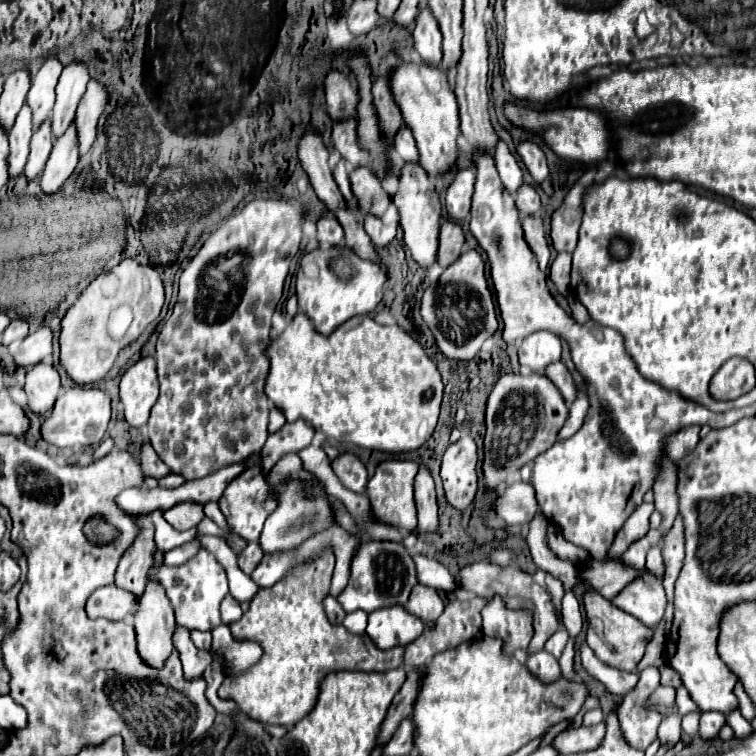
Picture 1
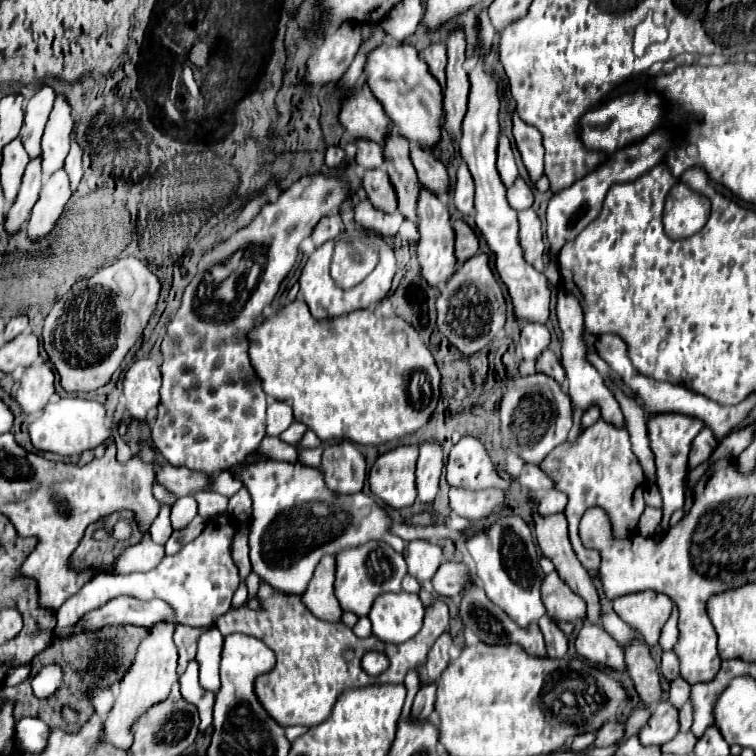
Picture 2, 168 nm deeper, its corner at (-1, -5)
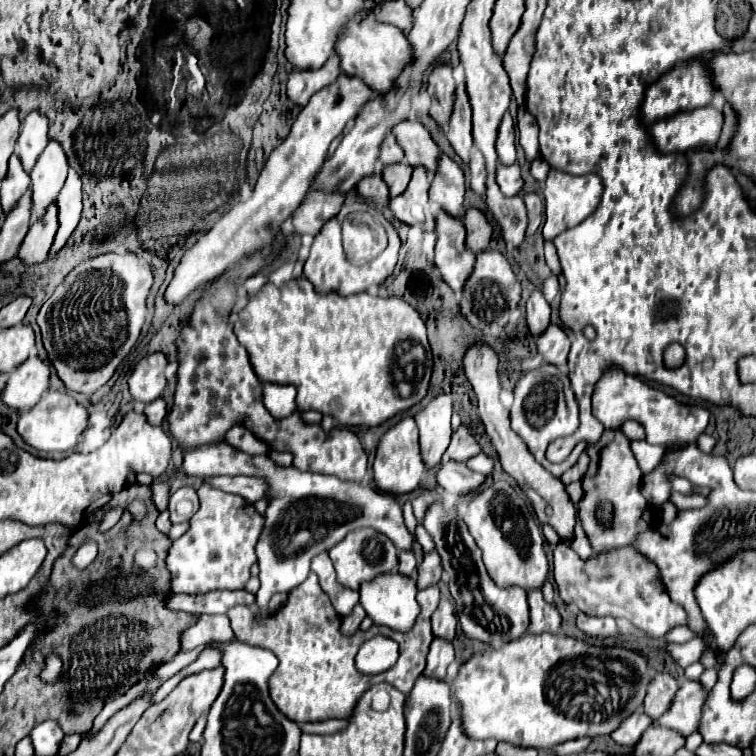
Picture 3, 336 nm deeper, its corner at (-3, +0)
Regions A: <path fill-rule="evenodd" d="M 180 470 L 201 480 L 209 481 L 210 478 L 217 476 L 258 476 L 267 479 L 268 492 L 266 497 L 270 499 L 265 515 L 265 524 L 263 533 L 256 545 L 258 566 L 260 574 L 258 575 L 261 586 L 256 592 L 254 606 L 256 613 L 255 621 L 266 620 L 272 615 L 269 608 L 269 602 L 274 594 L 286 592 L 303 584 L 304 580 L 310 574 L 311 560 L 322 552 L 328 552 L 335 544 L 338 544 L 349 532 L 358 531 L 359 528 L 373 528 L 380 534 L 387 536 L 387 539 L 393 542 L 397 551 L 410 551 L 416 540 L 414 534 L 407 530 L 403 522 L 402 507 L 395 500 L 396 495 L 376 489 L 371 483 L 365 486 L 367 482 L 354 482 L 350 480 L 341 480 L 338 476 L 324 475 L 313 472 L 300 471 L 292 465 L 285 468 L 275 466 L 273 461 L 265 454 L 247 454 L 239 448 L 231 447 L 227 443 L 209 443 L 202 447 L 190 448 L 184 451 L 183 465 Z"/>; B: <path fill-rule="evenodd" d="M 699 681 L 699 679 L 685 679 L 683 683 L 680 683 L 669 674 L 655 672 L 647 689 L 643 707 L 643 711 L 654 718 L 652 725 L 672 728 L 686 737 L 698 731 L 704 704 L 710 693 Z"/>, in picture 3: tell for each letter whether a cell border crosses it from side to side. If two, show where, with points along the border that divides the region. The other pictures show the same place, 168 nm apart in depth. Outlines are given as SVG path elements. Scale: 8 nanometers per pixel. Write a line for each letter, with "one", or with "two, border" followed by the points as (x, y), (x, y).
A: one
B: two, border (680, 683), (667, 710), (654, 720)

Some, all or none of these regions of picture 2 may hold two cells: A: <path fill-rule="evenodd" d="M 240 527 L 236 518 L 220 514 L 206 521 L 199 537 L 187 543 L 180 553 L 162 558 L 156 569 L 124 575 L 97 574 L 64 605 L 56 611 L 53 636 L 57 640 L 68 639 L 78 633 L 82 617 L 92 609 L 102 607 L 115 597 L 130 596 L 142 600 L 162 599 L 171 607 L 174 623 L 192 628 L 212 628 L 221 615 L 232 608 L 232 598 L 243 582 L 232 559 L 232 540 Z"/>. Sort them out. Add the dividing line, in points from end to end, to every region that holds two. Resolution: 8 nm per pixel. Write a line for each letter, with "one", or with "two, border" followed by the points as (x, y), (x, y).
A: one

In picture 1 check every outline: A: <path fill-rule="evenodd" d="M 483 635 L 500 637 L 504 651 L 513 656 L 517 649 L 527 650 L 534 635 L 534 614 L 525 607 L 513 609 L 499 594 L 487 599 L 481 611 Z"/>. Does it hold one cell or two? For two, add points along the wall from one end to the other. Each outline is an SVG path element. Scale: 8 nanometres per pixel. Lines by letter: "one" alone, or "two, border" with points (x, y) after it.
A: one

